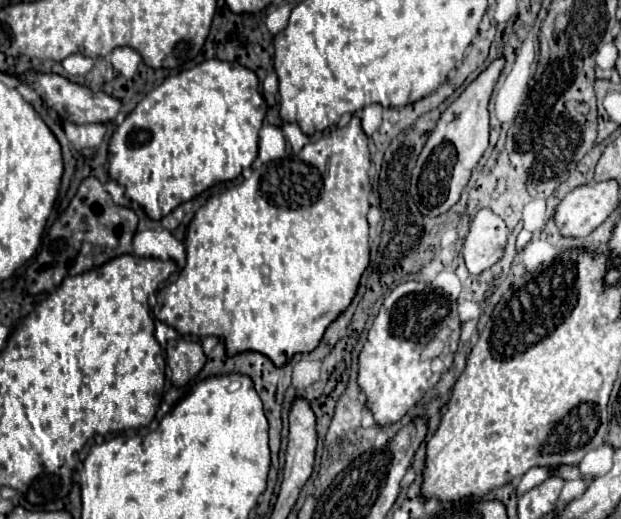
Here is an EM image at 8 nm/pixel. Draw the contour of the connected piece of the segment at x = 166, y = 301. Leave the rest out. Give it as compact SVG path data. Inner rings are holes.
M351 116L349 124L337 130L331 130L327 136L319 138L317 142L309 142L301 152L285 158L263 164L261 168L251 170L251 176L245 178L241 184L225 190L223 194L211 196L191 218L187 228L185 246L187 246L187 264L179 272L179 278L157 292L157 304L153 306L153 314L157 320L167 322L179 334L195 334L195 336L209 336L215 334L225 340L227 354L239 354L243 350L255 350L271 358L273 364L283 366L293 354L297 352L311 352L317 348L319 340L323 338L327 326L351 304L361 274L369 264L369 224L367 224L367 210L369 210L369 144L367 136L361 130L361 120Z

